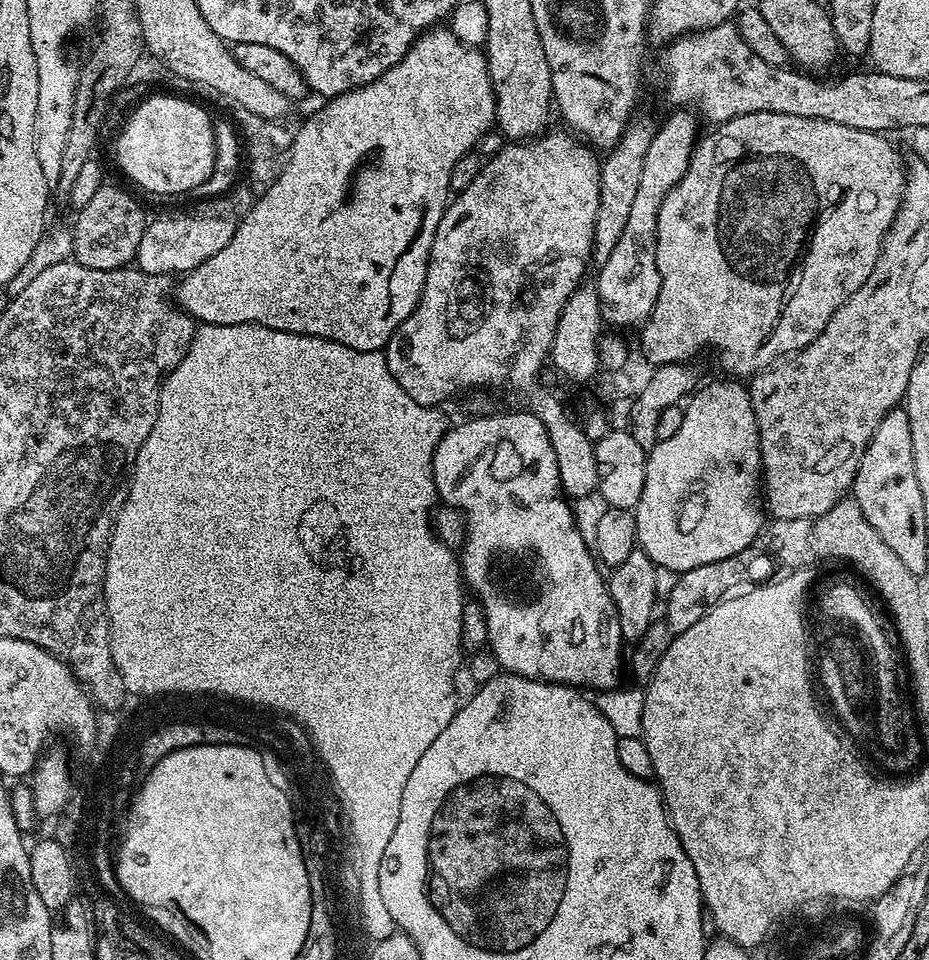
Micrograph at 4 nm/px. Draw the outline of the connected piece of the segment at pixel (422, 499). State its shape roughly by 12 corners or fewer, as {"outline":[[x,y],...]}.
{"outline":[[200,324],[112,528],[134,697],[311,725],[368,928],[458,701],[450,421]]}

